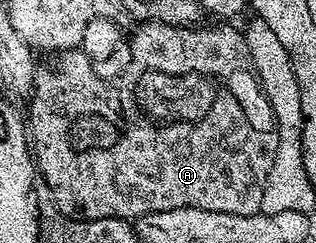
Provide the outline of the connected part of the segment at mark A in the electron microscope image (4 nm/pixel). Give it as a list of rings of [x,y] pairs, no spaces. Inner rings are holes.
[[[141,23],[136,26],[137,30],[133,33],[133,39],[128,42],[130,47],[130,62],[122,71],[121,76],[116,80],[105,80],[93,75],[92,72],[86,73],[45,73],[43,72],[36,78],[36,84],[32,89],[32,94],[28,99],[27,106],[27,129],[31,134],[31,149],[35,154],[35,165],[39,170],[39,177],[45,180],[45,185],[49,188],[52,204],[56,205],[59,212],[64,217],[75,217],[83,221],[94,221],[95,219],[103,219],[104,217],[124,217],[126,219],[136,219],[144,215],[144,213],[158,213],[159,211],[171,211],[179,207],[195,207],[203,211],[223,211],[227,215],[255,215],[261,212],[261,204],[263,203],[263,187],[267,183],[267,175],[271,171],[271,163],[275,159],[275,151],[277,150],[277,121],[273,118],[273,112],[269,106],[269,101],[265,97],[265,92],[261,89],[261,84],[257,81],[257,74],[253,72],[253,65],[249,62],[249,52],[247,51],[247,43],[245,42],[245,34],[240,28],[232,29],[229,23],[213,23],[217,25],[209,25],[206,29],[202,27],[186,27],[184,25],[164,25],[163,23]],[[120,105],[133,105],[133,109],[137,113],[113,113]]]

